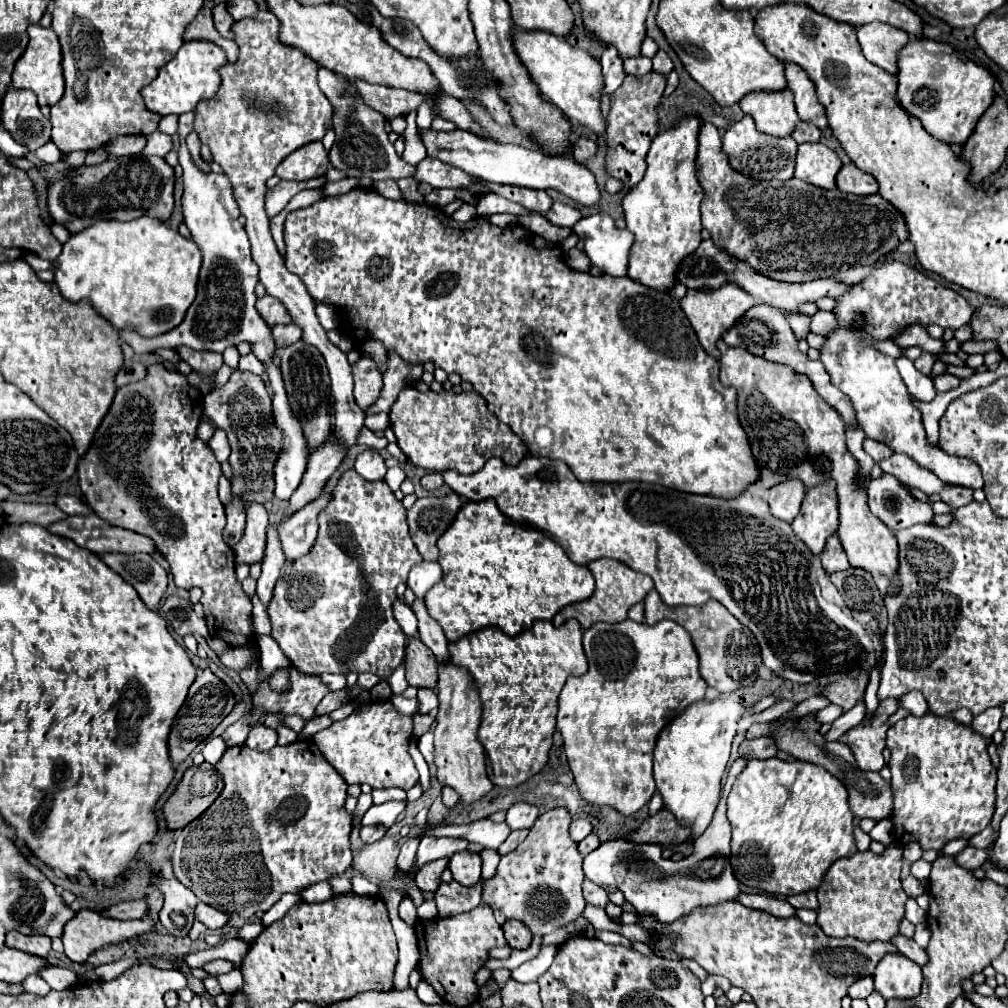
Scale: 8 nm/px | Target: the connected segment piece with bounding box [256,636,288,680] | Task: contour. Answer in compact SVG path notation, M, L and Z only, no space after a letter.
M258 636L256 642L260 644L260 652L262 652L258 678L264 680L268 674L272 674L272 670L276 670L280 666L286 666L288 658L280 652L280 648L278 648L276 640L272 640L272 636Z

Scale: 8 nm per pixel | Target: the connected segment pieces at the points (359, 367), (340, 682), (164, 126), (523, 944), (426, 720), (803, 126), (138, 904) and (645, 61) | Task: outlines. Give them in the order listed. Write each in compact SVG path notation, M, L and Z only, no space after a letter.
M362 356L356 366L352 366L354 374L354 398L360 410L368 410L382 392L382 372L370 356Z
M322 674L320 680L332 691L346 687L346 676L342 676L342 674Z
M164 116L164 118L160 120L158 130L160 130L160 132L166 132L166 134L170 134L170 136L174 136L176 130L178 130L178 116Z
M506 920L506 924L502 926L504 930L504 936L506 936L506 942L510 948L516 948L516 950L526 950L532 942L532 934L530 930L518 922L518 920Z
M416 714L413 716L413 736L420 738L432 728L432 722L435 721L434 717L426 717L426 715Z
M800 122L792 134L792 138L802 144L802 142L820 142L820 130L814 124Z
M130 900L130 902L112 904L110 908L102 910L102 914L118 918L118 920L138 920L138 918L144 918L146 910L148 910L148 906L144 900Z
M642 54L640 56L634 56L634 58L628 58L628 60L624 60L624 70L628 74L642 76L642 74L646 74L646 72L652 70L652 58L642 56Z

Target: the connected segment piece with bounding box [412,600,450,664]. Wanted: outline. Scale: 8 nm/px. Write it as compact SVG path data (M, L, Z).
M414 600L412 610L418 616L418 634L420 634L420 640L432 650L432 654L438 658L440 664L448 664L450 662L448 640L446 640L442 628L430 618L428 610L422 606L420 600Z

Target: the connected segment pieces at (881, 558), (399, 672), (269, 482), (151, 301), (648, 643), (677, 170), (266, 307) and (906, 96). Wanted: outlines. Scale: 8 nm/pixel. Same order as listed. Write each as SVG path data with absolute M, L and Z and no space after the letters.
M722 340L718 342L718 350L722 354L720 382L725 387L734 386L738 392L738 420L760 468L758 480L750 488L768 490L794 478L810 490L826 480L834 480L840 502L838 538L848 554L850 566L868 570L884 596L896 584L898 544L886 524L868 508L868 486L858 482L860 464L846 448L846 426L840 414L820 398L806 376L800 376L792 368L752 356L744 348L726 346Z
M400 664L388 678L388 684L392 686L392 692L394 694L402 694L406 688L408 688L408 682L404 678L404 664Z
M234 370L230 380L220 388L214 390L210 394L204 396L204 416L208 416L208 420L226 432L232 454L228 458L230 468L232 468L232 482L230 482L230 490L232 490L232 500L230 504L226 504L226 528L222 532L222 538L228 546L234 546L242 534L244 534L244 524L246 524L246 506L256 502L256 504L266 504L274 498L274 464L276 464L276 456L280 456L282 452L282 440L284 434L280 432L280 428L276 428L276 420L272 420L272 398L266 392L264 380L258 374L252 372L242 372L242 370Z
M136 218L132 222L100 220L84 232L76 232L62 246L54 262L26 258L34 270L52 270L54 284L68 300L90 300L92 308L118 332L134 330L140 336L160 336L176 328L196 296L200 272L198 246L166 228L156 218Z
M626 618L624 622L618 622L618 624L594 624L590 626L588 630L584 630L584 652L586 652L586 658L588 658L588 672L584 676L572 676L566 680L562 692L560 692L560 704L558 704L558 716L556 716L556 728L560 730L562 734L562 740L564 740L564 750L566 750L566 756L568 756L568 764L570 764L570 770L574 774L574 780L576 780L576 786L582 794L582 798L588 802L588 804L594 804L594 806L610 806L614 810L618 810L620 814L624 816L632 816L636 814L642 806L646 806L650 802L650 798L654 796L656 792L656 782L654 782L654 776L652 776L652 752L654 752L654 746L656 746L656 740L658 740L658 734L662 732L664 724L680 714L686 706L694 704L694 702L700 702L704 700L704 692L708 688L708 684L702 680L700 672L698 672L698 654L694 650L694 644L688 636L688 632L672 622L672 620L660 620L660 624L656 626L648 626L648 624L638 624L638 622L632 622L630 618Z
M684 116L678 126L660 132L650 146L646 156L646 174L622 198L624 218L630 232L636 234L636 244L632 246L628 276L648 288L660 292L670 292L676 284L676 268L684 256L692 254L702 238L700 204L704 200L704 190L696 180L696 150L698 150L698 128L700 120L694 116Z
M264 296L256 302L256 310L260 312L260 316L264 318L264 322L272 328L276 324L290 324L290 316L288 310L284 308L284 304L272 296Z
M910 40L898 56L898 102L900 106L920 118L922 126L934 138L946 144L966 144L974 132L980 116L992 106L996 98L996 78L982 66L962 60L950 44L936 40Z

